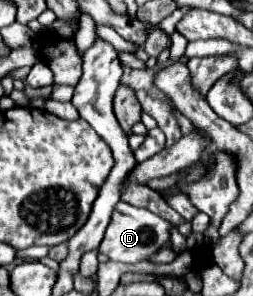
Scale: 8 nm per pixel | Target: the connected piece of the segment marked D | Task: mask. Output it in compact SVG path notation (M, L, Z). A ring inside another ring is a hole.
M118 201L118 205L112 211L110 225L106 229L106 235L100 243L100 251L106 253L112 261L122 261L122 263L140 263L146 261L154 251L170 243L170 223L164 221L162 217L140 209L132 207L124 201Z

